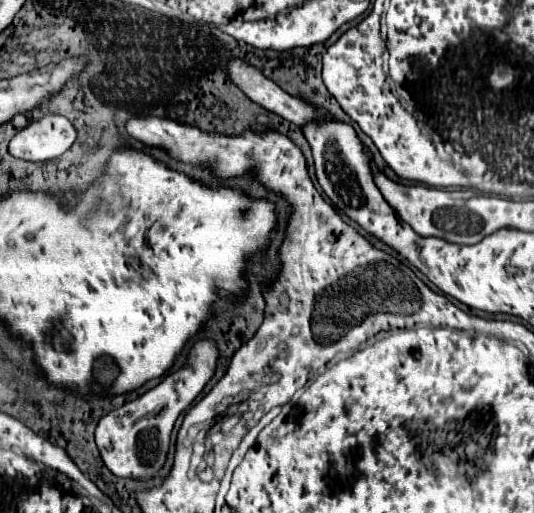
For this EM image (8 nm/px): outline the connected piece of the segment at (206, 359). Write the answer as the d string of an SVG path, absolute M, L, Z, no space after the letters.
M213 339L195 341L181 369L169 373L153 389L149 389L135 401L129 401L123 407L111 411L99 421L95 429L95 441L103 457L103 463L115 477L147 481L157 475L157 471L167 461L171 431L177 417L185 409L189 409L191 403L201 395L209 379L215 375L217 361L219 361L219 349Z

